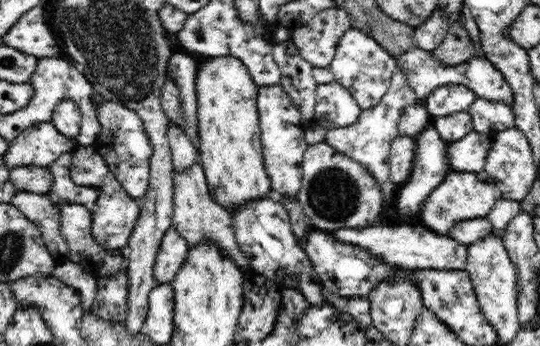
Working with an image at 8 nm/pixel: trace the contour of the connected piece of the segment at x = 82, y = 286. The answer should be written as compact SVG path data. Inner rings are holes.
M64 259L57 264L54 276L77 292L83 315L93 309L98 289L97 279L85 268Z

